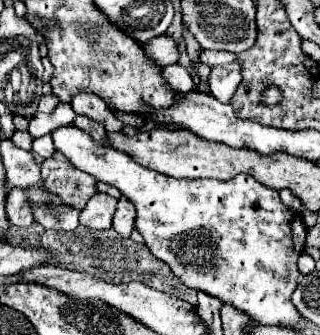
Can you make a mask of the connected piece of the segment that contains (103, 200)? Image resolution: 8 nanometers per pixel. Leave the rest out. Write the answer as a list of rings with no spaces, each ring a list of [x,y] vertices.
[[[94,194],[86,208],[80,212],[80,224],[92,230],[108,230],[112,226],[112,216],[116,210],[116,198],[108,194]]]

